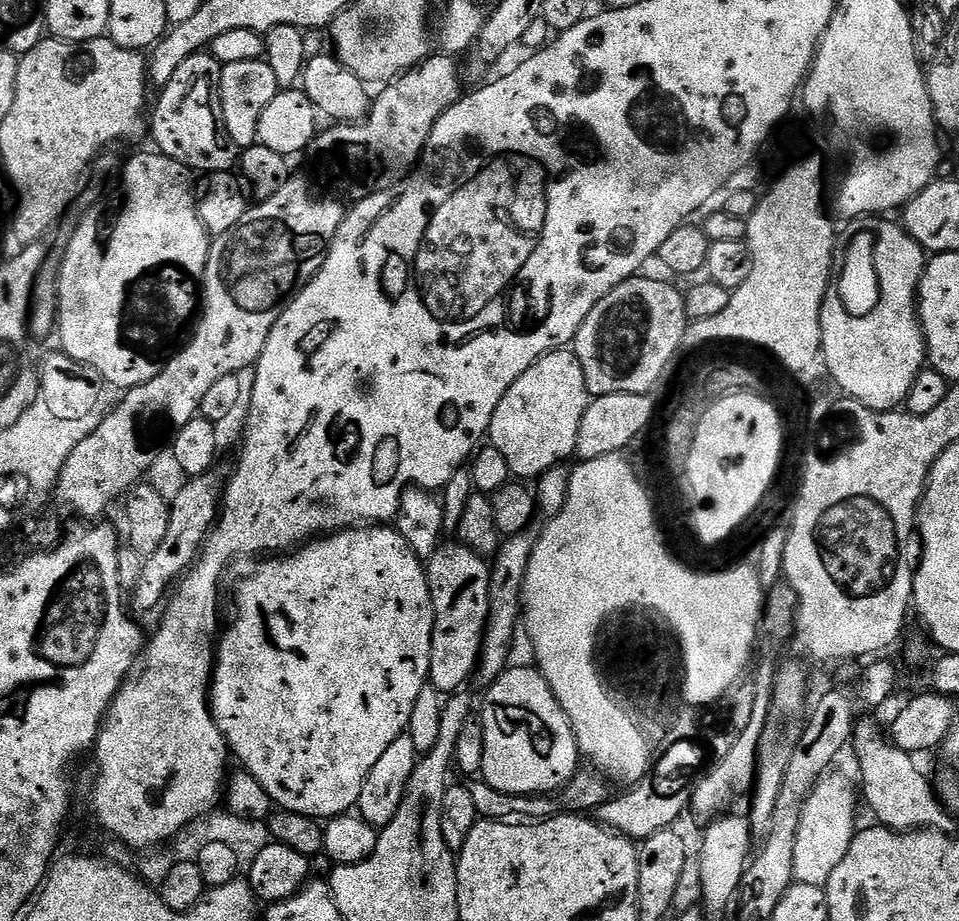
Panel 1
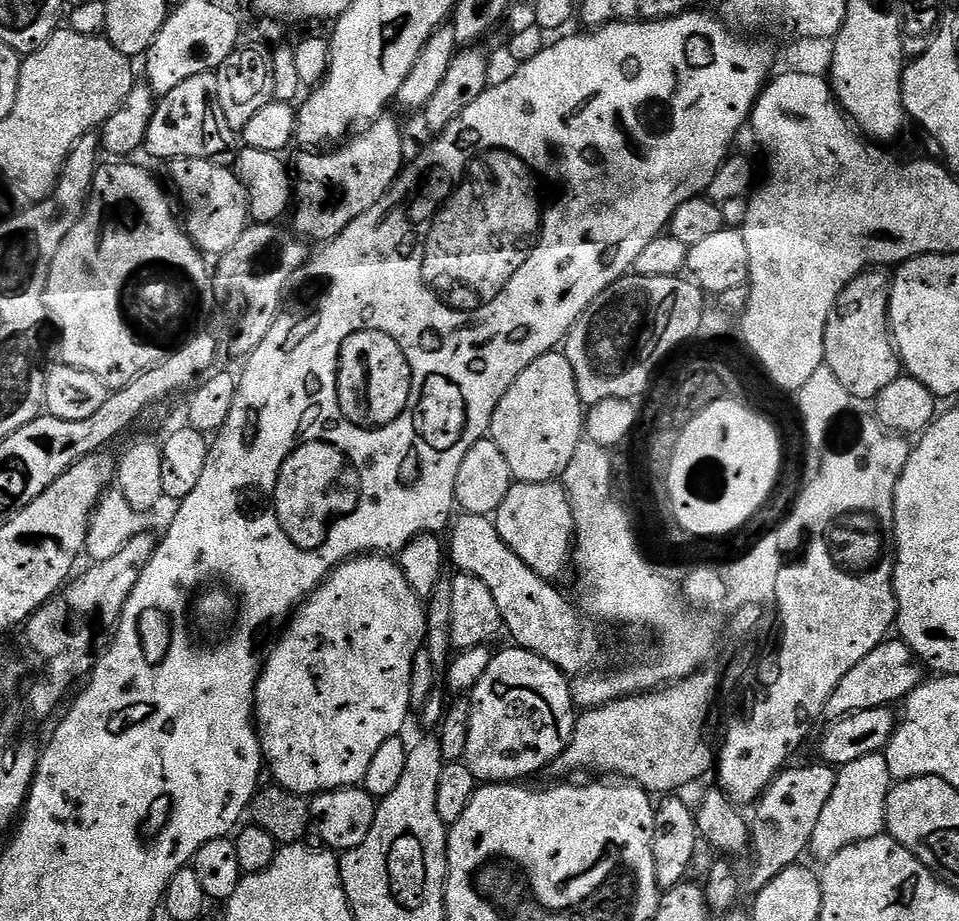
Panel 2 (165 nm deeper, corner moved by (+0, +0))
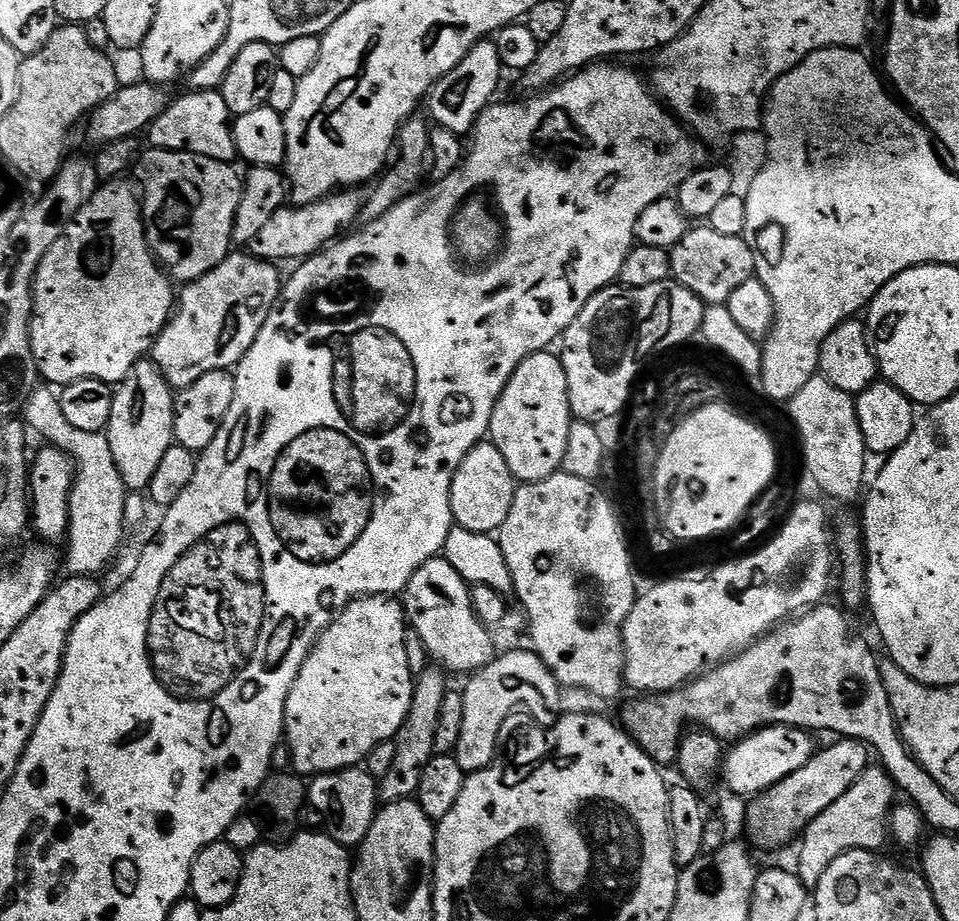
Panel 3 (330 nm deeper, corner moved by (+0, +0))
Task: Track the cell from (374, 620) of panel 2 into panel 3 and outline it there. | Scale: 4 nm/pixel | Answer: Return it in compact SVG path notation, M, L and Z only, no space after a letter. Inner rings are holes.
M361 596L347 604L320 636L294 682L284 715L291 767L301 777L363 765L374 746L398 734L414 687L404 641L409 629L399 599Z

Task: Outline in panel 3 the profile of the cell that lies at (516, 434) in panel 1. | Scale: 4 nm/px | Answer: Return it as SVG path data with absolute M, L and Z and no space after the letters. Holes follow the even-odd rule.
M545 350L530 354L530 358L522 361L518 370L514 370L510 382L506 382L506 386L494 406L488 436L491 444L498 446L502 458L506 458L506 466L510 466L510 474L517 482L537 484L538 481L550 478L555 472L563 469L566 442L570 438L573 423L574 417L570 410L564 364L555 351Z

